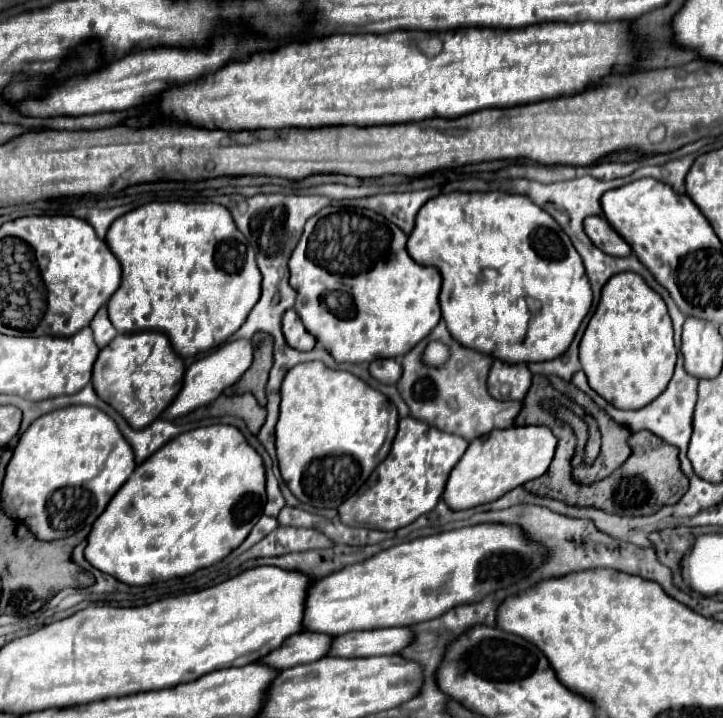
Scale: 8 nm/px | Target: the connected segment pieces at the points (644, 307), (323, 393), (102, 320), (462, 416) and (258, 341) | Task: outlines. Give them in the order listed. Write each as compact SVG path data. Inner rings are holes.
M622 272L602 288L602 298L580 342L580 364L592 390L620 410L638 410L668 386L676 346L666 304L638 274Z
M302 362L294 366L282 382L280 420L275 427L276 454L282 480L304 504L316 508L338 508L354 496L370 472L388 456L398 428L396 406L378 390L344 370L330 370L322 362Z
M102 306L102 308L96 312L96 316L94 316L92 322L90 322L90 328L92 328L92 332L94 332L94 340L96 340L98 348L104 348L104 344L108 344L108 342L118 334L116 328L112 326L110 318L108 318L106 306Z
M440 320L438 326L402 358L402 376L396 384L396 388L398 388L400 396L404 398L404 402L408 404L410 414L414 418L428 422L434 428L440 428L442 432L460 434L468 442L472 442L474 438L484 436L484 434L492 432L494 428L514 426L514 420L522 408L520 402L500 402L488 394L486 378L488 378L490 366L492 366L492 356L474 352L474 350L458 344L450 336L446 322ZM430 340L440 340L450 348L450 358L442 368L424 366L420 360L422 352Z
M256 332L252 338L254 344L254 362L248 372L234 384L234 394L252 392L260 406L266 406L266 382L272 368L272 336L266 332Z

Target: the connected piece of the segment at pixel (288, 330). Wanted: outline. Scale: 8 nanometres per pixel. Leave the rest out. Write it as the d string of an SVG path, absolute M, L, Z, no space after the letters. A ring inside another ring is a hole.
M288 310L284 314L284 320L282 320L282 332L284 332L284 338L286 342L296 348L296 350L312 350L316 340L314 336L304 328L300 316L296 314L296 310Z

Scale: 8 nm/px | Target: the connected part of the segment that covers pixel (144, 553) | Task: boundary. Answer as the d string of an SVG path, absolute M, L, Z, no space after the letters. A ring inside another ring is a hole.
M214 424L184 432L144 460L124 482L124 488L110 500L100 520L92 524L84 558L96 570L108 572L128 586L148 586L208 568L236 550L250 534L248 526L252 530L260 520L266 500L264 484L262 458L238 428Z

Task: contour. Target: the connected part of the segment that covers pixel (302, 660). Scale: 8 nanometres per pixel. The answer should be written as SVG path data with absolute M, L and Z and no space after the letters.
M296 634L288 636L280 648L260 658L258 664L272 664L272 668L292 668L296 664L308 664L320 660L330 648L332 636L326 634Z

